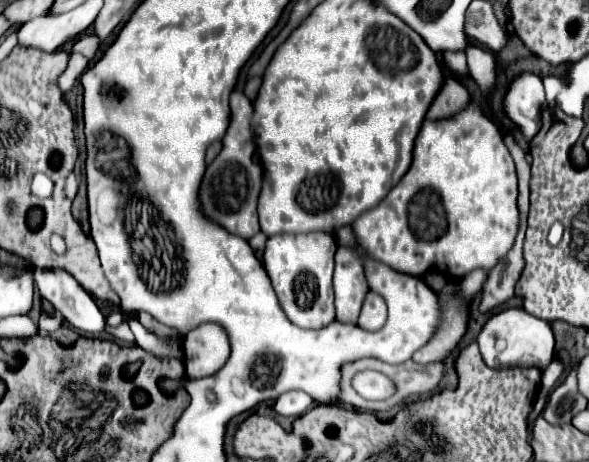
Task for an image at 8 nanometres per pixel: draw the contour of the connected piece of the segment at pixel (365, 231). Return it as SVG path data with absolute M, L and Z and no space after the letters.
M470 105L468 109L464 109L462 113L458 113L458 117L452 117L452 119L446 119L446 121L424 121L422 123L422 129L416 137L416 145L414 145L414 161L412 161L412 167L410 171L402 177L402 181L380 201L378 207L370 209L368 213L364 213L358 221L354 221L352 225L362 249L390 265L394 271L398 273L406 273L406 275L414 275L414 277L420 277L424 275L426 271L438 271L442 275L446 275L448 279L458 279L458 277L464 277L468 275L470 271L476 271L476 269L494 269L506 255L508 251L512 249L514 245L514 239L518 235L518 229L520 229L520 211L518 211L518 177L516 177L516 165L514 165L514 159L508 151L508 147L504 145L504 139L500 135L500 129L496 127L496 123L492 123L488 117L484 117L478 109L478 105Z

